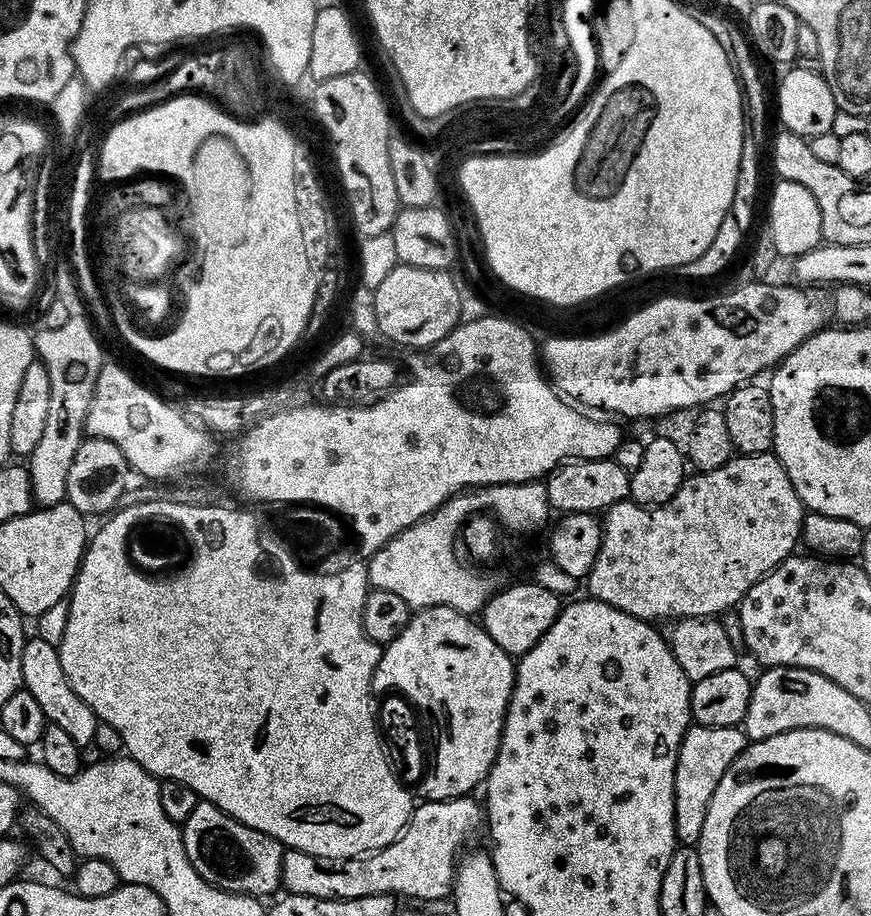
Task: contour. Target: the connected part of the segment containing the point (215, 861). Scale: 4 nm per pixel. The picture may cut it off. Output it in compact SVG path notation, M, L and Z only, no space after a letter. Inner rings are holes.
M201 802L194 806L190 818L186 818L182 825L186 854L215 888L221 888L224 892L237 892L243 896L255 896L265 898L275 888L281 887L280 863L285 854L283 844L270 838L270 834L262 834L250 826L228 816L218 806L207 802Z

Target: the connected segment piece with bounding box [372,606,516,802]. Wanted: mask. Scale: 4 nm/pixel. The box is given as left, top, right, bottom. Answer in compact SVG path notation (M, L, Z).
M434 606L433 608L419 609L408 619L406 630L402 630L402 634L398 634L398 638L394 638L394 642L383 645L380 661L372 675L373 689L380 690L381 688L381 690L387 690L389 688L397 688L398 690L408 692L408 696L412 696L412 700L420 700L420 704L424 704L424 708L429 708L432 716L436 716L436 729L440 732L440 769L437 770L436 776L430 777L428 784L424 784L424 792L419 797L421 801L455 800L467 797L469 795L468 791L479 780L481 783L487 777L489 770L492 769L492 764L496 760L496 751L500 748L500 735L504 729L504 715L508 713L508 703L512 697L515 685L516 666L513 657L509 656L506 650L502 650L502 646L498 646L498 642L494 642L494 638L490 638L490 634L486 634L483 627L473 617L464 616L453 608Z

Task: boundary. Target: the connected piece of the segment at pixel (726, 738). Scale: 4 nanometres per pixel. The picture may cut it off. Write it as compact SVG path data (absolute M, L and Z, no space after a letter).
M689 727L680 743L680 756L676 760L676 831L684 842L696 842L706 822L706 810L722 774L744 751L746 737L739 727Z

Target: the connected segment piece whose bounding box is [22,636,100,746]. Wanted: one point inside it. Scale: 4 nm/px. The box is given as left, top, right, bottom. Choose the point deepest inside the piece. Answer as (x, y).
(42, 676)

